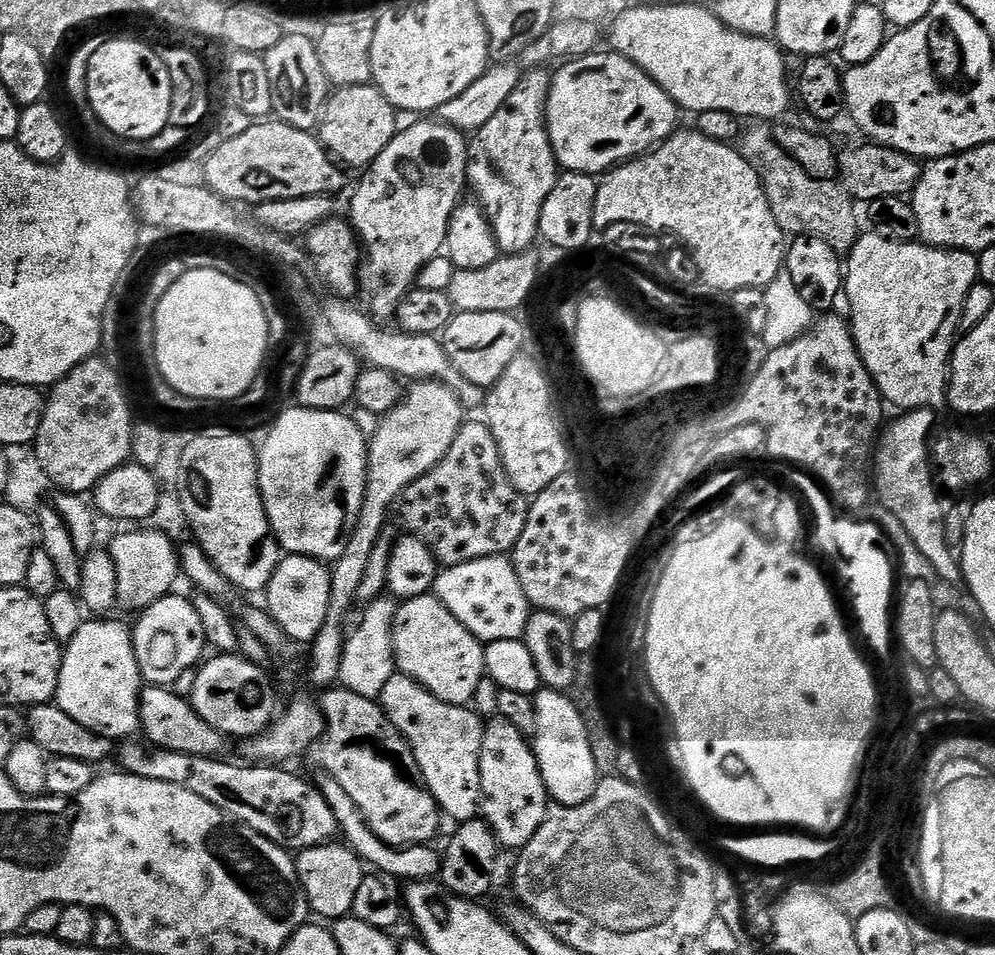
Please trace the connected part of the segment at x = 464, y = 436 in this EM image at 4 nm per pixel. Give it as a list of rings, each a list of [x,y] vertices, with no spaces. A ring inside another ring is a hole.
[[[466,422],[460,427],[454,438],[454,446],[450,446],[446,458],[442,458],[434,470],[413,482],[402,497],[407,531],[427,542],[437,560],[446,568],[478,558],[511,553],[528,525],[529,497],[521,494],[510,482],[494,434],[488,429],[487,423],[479,423]]]

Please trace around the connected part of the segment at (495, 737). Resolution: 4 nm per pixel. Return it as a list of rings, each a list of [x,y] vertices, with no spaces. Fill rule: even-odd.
[[[499,715],[485,723],[482,734],[480,802],[482,818],[494,830],[496,841],[504,850],[525,848],[550,811],[550,797],[529,737]]]

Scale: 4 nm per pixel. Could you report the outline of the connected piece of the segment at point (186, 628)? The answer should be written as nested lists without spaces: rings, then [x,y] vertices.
[[[166,595],[145,608],[139,613],[140,621],[132,628],[140,675],[152,686],[172,686],[182,674],[195,669],[201,663],[200,655],[206,652],[206,637],[198,610],[194,610],[191,599],[183,600],[176,595]]]

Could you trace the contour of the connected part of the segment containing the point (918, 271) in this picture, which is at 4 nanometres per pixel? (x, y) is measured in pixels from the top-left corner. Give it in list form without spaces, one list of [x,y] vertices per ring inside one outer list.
[[[881,234],[861,235],[847,254],[842,292],[846,300],[848,296],[847,315],[850,317],[852,337],[877,390],[891,407],[893,404],[898,408],[896,410],[940,410],[947,405],[948,373],[952,350],[958,339],[960,311],[971,288],[977,284],[979,274],[975,252],[932,248],[923,242],[904,243]]]

